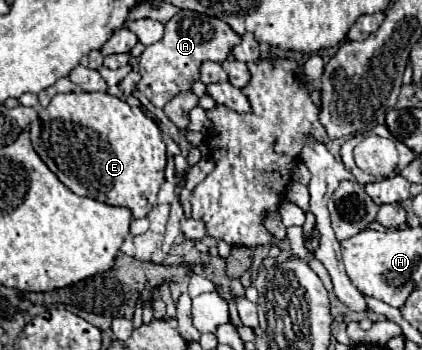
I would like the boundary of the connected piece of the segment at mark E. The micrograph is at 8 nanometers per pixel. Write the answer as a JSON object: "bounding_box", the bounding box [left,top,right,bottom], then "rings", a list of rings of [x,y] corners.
{"bounding_box":[47,93,165,217],"rings":[[[65,93],[65,95],[55,95],[47,107],[47,113],[51,117],[51,157],[55,161],[55,165],[59,167],[59,171],[63,173],[63,177],[59,177],[73,193],[83,195],[83,197],[91,197],[95,201],[107,203],[107,205],[119,205],[119,207],[129,207],[133,217],[145,217],[155,205],[157,205],[157,191],[161,187],[161,183],[165,181],[165,143],[161,137],[161,129],[157,127],[157,123],[153,119],[149,119],[139,107],[129,107],[125,101],[121,101],[119,97],[113,97],[109,93]]]}

